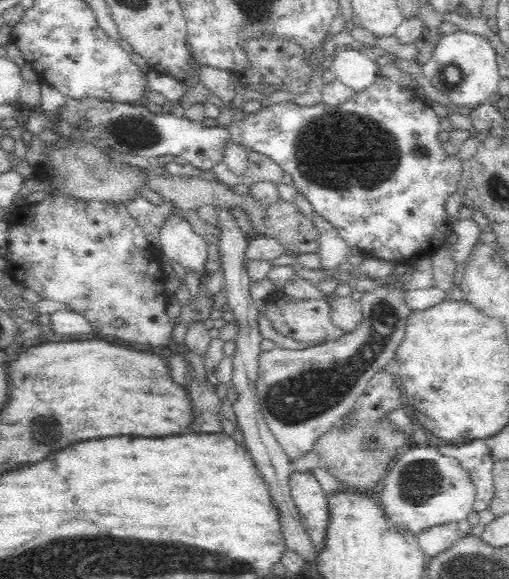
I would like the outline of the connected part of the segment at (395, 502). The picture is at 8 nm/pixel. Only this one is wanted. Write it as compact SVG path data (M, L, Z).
M429 445L402 451L383 477L377 490L379 506L389 527L420 535L430 527L459 522L470 515L473 504L473 485L452 457L444 457Z

